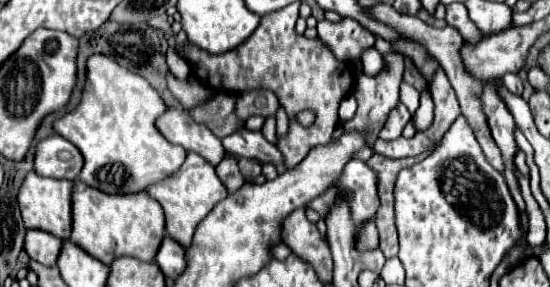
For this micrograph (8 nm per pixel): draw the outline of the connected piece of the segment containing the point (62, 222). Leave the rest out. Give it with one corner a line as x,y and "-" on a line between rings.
34,171
26,175
26,179
20,185
18,191
18,207
22,211
22,221
28,229
42,229
52,233
54,237
68,239
72,229
72,213
70,213
70,193
72,193
72,181
66,179
50,179
42,177

